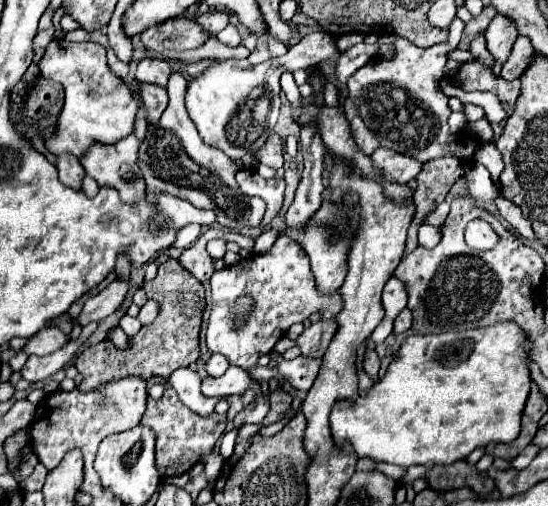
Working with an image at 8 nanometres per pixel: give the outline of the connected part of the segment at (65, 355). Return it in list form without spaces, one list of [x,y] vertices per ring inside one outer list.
[[[87,324],[87,326],[83,326],[81,336],[75,340],[69,340],[59,352],[53,352],[49,356],[29,356],[27,364],[21,370],[23,378],[29,382],[39,382],[39,380],[45,380],[45,378],[53,376],[55,372],[63,370],[67,364],[71,364],[73,356],[77,354],[81,344],[93,334],[93,330],[95,330],[95,324]]]

